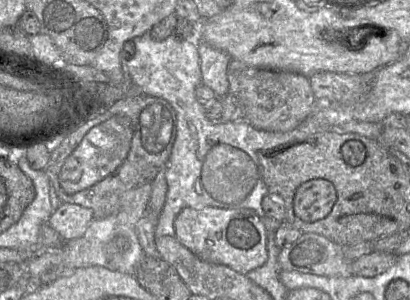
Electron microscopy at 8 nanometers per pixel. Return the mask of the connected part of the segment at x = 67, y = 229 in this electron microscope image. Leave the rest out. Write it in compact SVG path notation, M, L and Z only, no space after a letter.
M60 203L49 217L48 224L64 241L80 238L86 232L94 212L77 204Z

